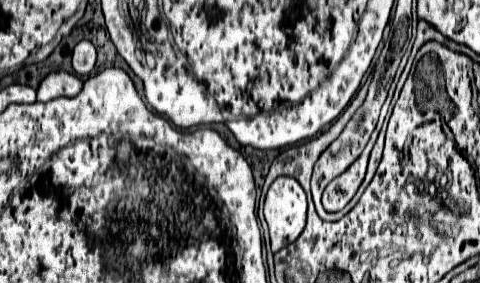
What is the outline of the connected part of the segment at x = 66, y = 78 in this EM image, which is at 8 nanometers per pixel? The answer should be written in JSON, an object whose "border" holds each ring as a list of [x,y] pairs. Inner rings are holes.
{"border":[[[52,72],[38,86],[38,100],[48,102],[60,96],[76,96],[84,86],[84,80],[68,72]]]}

